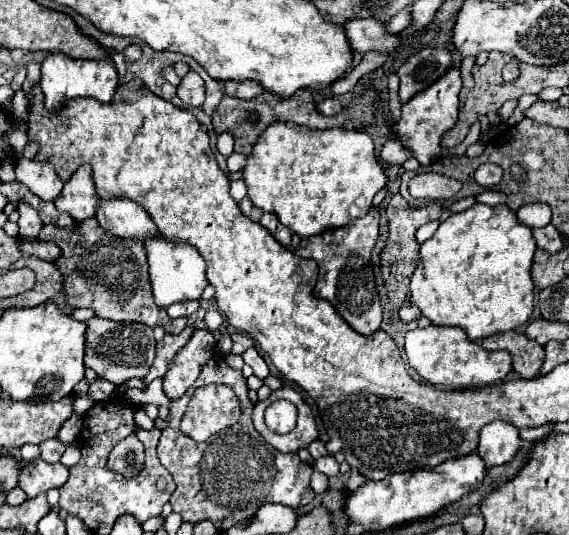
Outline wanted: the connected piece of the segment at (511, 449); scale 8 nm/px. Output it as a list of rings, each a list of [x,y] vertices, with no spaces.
[[[490,422],[480,432],[478,454],[486,462],[486,466],[506,464],[520,450],[520,432],[508,422]]]

